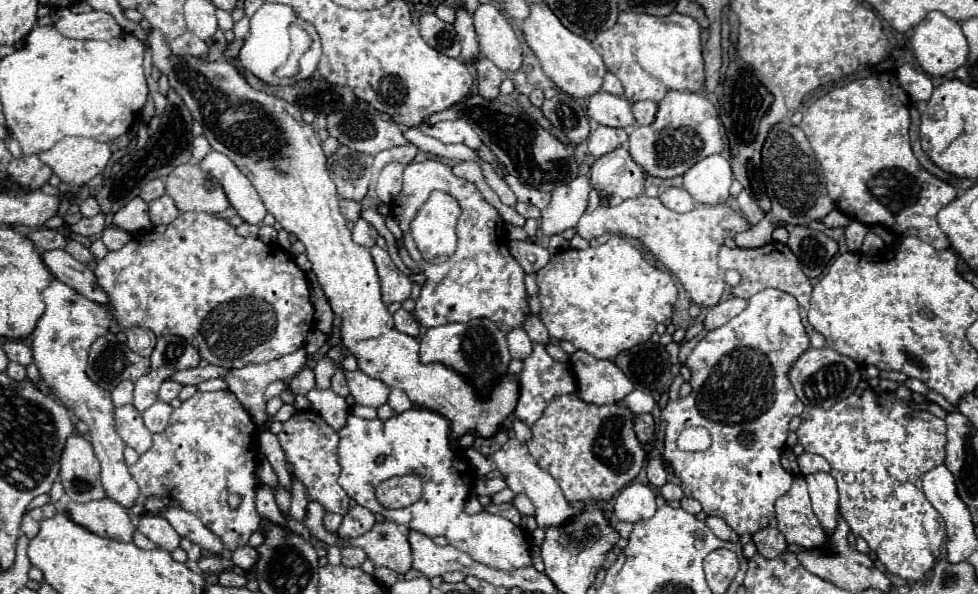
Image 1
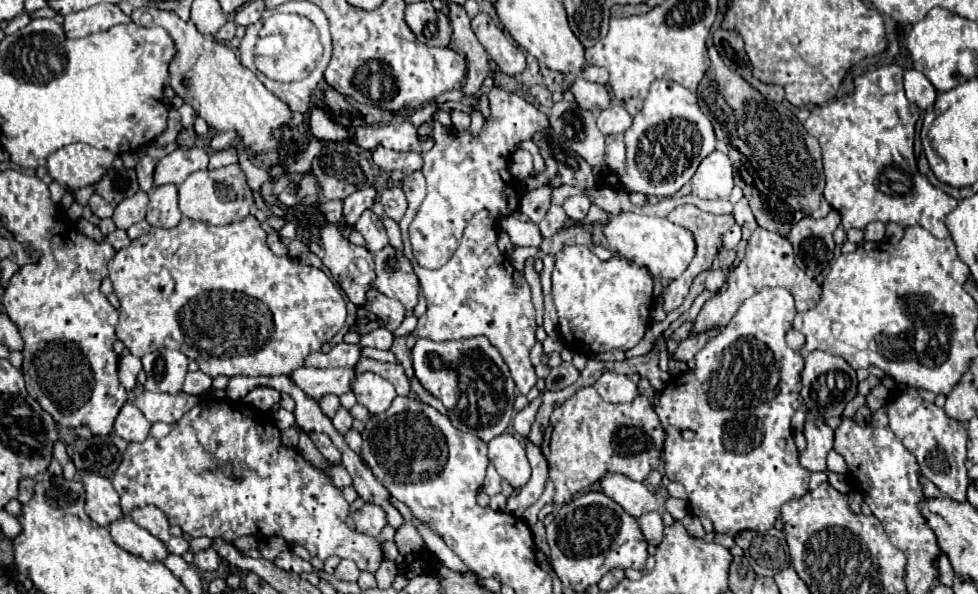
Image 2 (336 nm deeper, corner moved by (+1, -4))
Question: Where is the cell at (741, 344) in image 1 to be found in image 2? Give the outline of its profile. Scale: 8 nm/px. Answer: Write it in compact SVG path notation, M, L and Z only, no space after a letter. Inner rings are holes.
M762 288L756 296L744 300L722 332L708 340L708 344L696 354L696 368L676 376L676 380L670 380L660 394L656 414L666 432L662 450L666 476L684 484L692 514L710 518L714 532L728 536L736 536L742 530L766 532L780 516L782 504L808 492L810 472L798 462L798 450L790 428L790 418L802 404L798 392L800 372L804 368L800 352L788 348L784 340L784 334L792 328L794 316L794 296L786 288ZM742 410L750 414L736 422ZM748 420L752 420L754 426L750 426ZM680 428L692 428L696 438L692 442L684 442Z

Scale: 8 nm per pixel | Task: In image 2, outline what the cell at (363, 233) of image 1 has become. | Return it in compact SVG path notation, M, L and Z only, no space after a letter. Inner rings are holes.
M372 210L364 212L364 214L360 216L360 220L356 222L354 228L364 236L366 248L368 248L372 254L380 252L380 250L388 244L388 236L386 236L386 230L384 230L384 226L382 226L382 220L380 220Z

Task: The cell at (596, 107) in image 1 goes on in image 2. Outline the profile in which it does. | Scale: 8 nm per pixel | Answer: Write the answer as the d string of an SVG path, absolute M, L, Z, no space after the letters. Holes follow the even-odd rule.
M578 76L574 80L574 84L570 86L570 92L574 94L576 102L580 104L580 108L584 110L590 110L594 114L602 112L604 108L608 108L608 104L612 102L610 100L610 94L606 90L606 86L602 84L596 84L596 82L588 82L584 80L582 76Z

